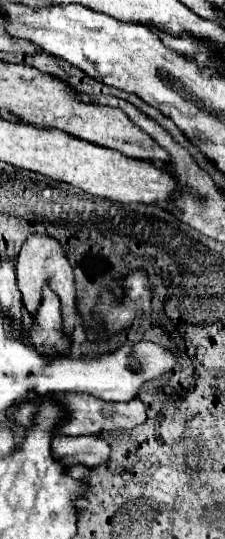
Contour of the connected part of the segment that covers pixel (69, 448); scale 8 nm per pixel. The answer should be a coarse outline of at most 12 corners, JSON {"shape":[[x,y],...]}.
{"shape":[[54,435],[52,457],[64,467],[94,467],[110,445],[96,437]]}

